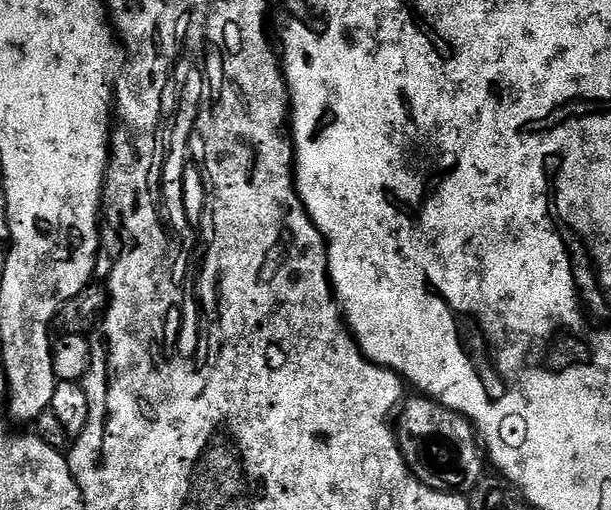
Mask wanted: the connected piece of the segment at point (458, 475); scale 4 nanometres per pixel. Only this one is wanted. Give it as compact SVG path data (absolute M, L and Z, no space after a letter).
M406 398L395 419L397 443L410 473L423 485L436 491L472 492L482 482L484 475L481 474L487 468L487 459L473 424L458 411L447 409L431 398L416 398Z

